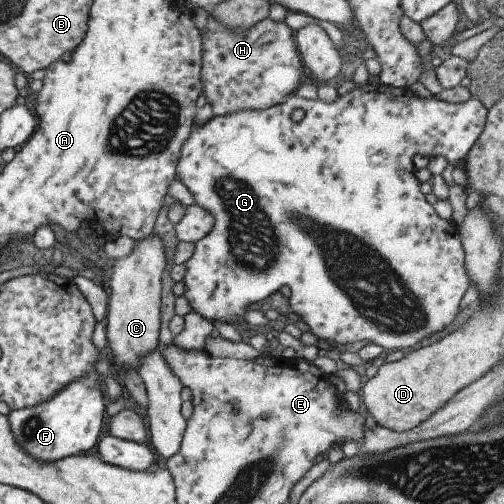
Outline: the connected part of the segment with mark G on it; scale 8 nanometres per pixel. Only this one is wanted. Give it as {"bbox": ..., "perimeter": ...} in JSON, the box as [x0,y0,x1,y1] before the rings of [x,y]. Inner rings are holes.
{"bbox":[175,82,486,353],"perimeter":[[[365,82],[337,96],[333,102],[323,102],[318,99],[305,100],[291,93],[284,101],[267,109],[237,110],[212,116],[207,122],[191,128],[189,136],[185,138],[179,150],[175,176],[193,196],[193,204],[211,214],[213,226],[206,236],[195,243],[191,258],[183,263],[185,266],[182,279],[185,286],[183,296],[191,308],[190,312],[199,314],[211,324],[220,321],[241,327],[245,323],[243,316],[247,312],[245,309],[248,305],[261,301],[263,296],[267,298],[267,294],[279,291],[282,286],[287,286],[291,290],[288,304],[293,314],[301,318],[303,324],[309,328],[308,332],[314,334],[317,339],[334,345],[365,340],[369,344],[383,348],[386,353],[411,348],[424,337],[427,338],[444,329],[455,318],[456,312],[459,312],[459,302],[468,288],[469,278],[467,278],[467,272],[464,272],[465,252],[459,242],[458,228],[451,221],[439,218],[433,206],[427,204],[421,194],[420,184],[414,176],[416,169],[412,158],[416,154],[428,157],[444,155],[447,156],[449,164],[457,164],[464,160],[485,125],[486,109],[479,101],[470,97],[465,102],[443,102],[443,100],[437,100],[435,96],[421,98],[409,87],[389,87],[380,83]],[[293,110],[303,112],[303,118],[299,122],[291,120],[290,115]]]}

